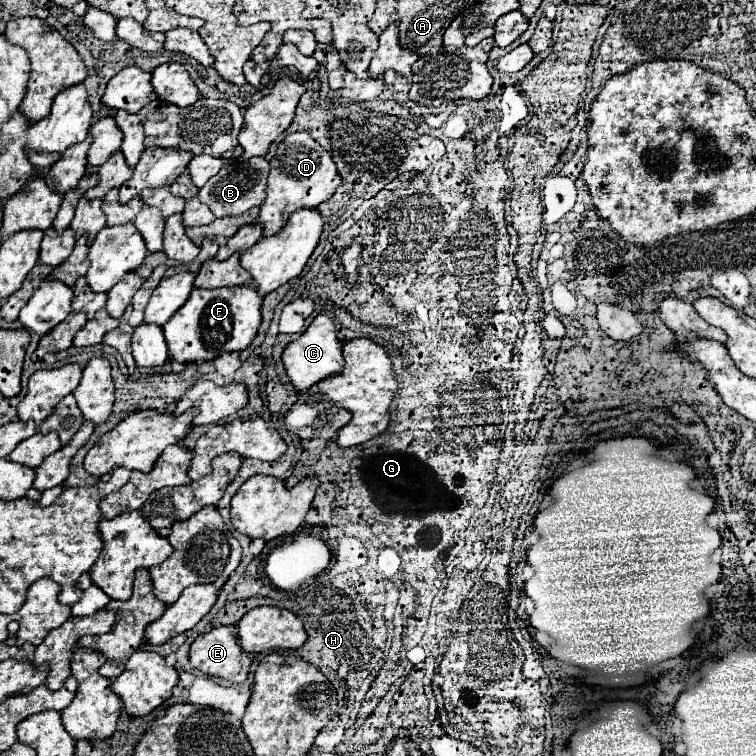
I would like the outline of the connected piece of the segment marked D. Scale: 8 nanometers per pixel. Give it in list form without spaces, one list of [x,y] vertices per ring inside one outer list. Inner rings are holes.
[[[295,132],[285,136],[271,160],[267,198],[261,204],[261,214],[257,218],[257,222],[265,228],[263,236],[277,234],[297,208],[317,208],[321,202],[333,196],[339,184],[341,176],[335,168],[335,162],[321,144],[317,144],[307,132]]]

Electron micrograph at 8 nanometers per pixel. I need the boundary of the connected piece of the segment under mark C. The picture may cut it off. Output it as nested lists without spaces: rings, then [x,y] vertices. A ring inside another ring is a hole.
[[[319,314],[311,322],[311,326],[283,350],[283,364],[285,364],[287,376],[293,382],[293,386],[303,392],[303,390],[309,390],[313,384],[317,384],[329,376],[341,374],[343,366],[345,366],[341,348],[343,348],[343,344],[335,334],[333,320],[325,314]]]

